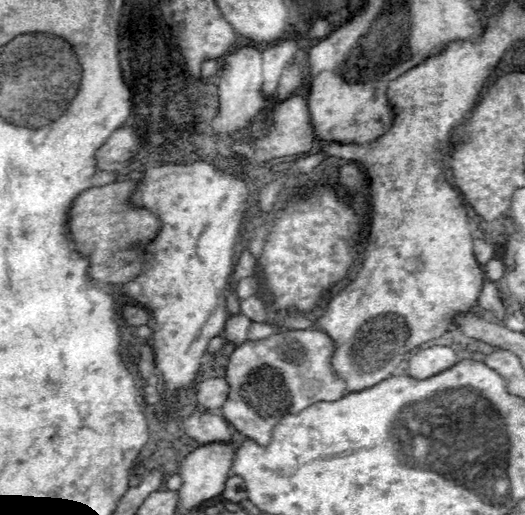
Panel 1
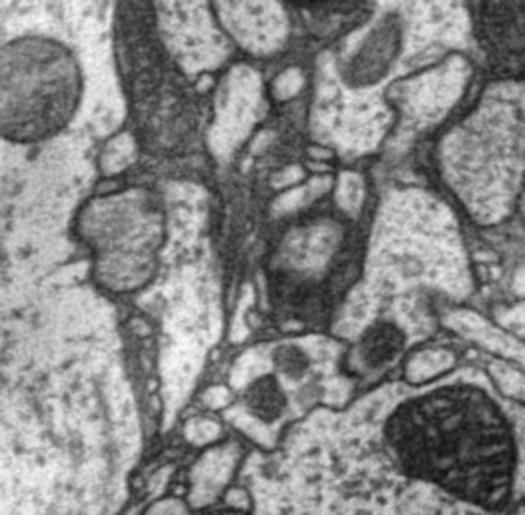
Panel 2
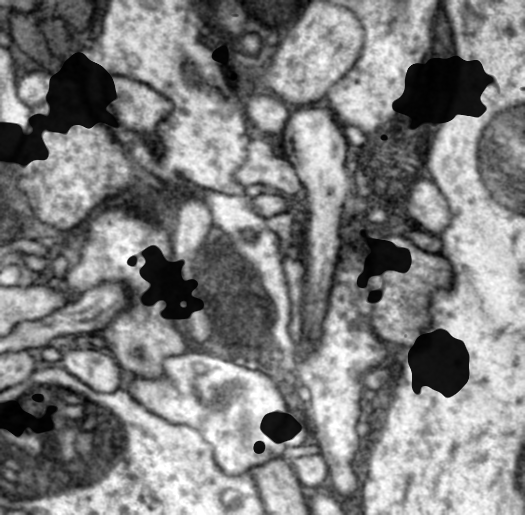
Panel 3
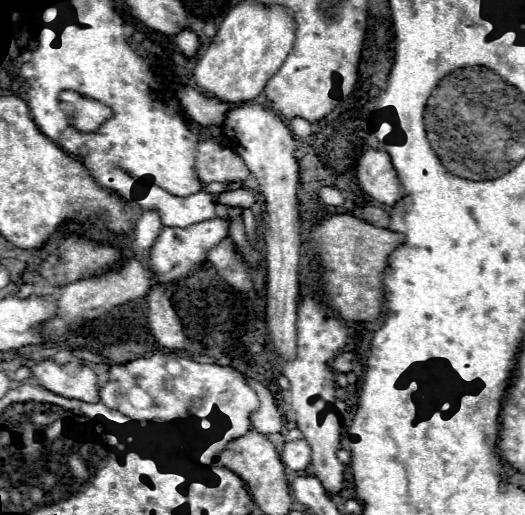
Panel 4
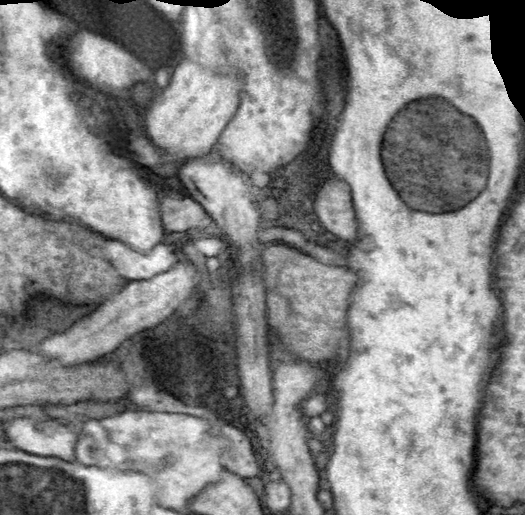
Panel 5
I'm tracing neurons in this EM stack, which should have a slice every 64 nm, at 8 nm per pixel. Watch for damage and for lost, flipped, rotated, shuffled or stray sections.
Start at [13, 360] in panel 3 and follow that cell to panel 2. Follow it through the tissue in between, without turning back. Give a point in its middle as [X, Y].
[513, 384]

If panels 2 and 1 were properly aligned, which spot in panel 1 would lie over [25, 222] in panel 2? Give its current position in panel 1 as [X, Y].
[27, 212]

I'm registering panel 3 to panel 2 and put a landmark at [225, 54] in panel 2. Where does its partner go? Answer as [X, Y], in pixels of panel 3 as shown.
[341, 96]

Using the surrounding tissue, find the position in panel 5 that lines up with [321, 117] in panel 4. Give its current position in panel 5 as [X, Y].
[279, 160]

